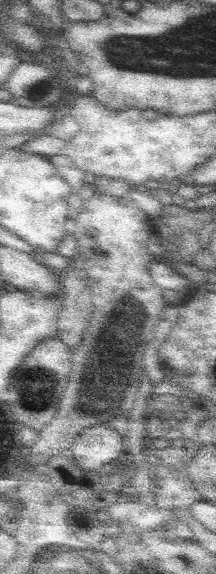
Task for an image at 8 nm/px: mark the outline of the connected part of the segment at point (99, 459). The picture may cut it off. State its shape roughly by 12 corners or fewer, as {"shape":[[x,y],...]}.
{"shape":[[108,422],[82,431],[69,452],[83,471],[124,457]]}

